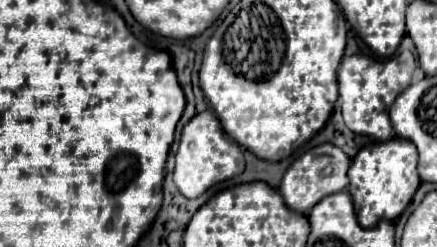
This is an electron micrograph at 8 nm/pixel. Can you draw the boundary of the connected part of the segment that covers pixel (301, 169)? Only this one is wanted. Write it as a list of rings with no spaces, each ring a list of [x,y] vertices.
[[[325,143],[307,151],[297,161],[291,163],[291,167],[287,169],[287,173],[283,175],[283,181],[279,185],[279,193],[283,195],[285,203],[299,213],[309,213],[313,209],[313,205],[329,195],[329,193],[337,193],[341,189],[345,189],[349,185],[349,177],[347,175],[351,164],[351,159],[343,153],[341,149],[331,143]]]

